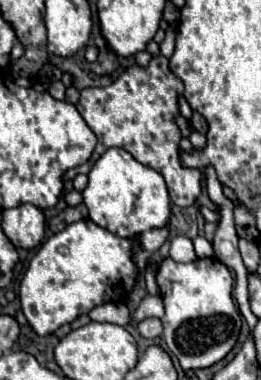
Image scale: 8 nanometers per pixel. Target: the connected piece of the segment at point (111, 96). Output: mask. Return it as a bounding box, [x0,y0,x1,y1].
[65,55,201,207]

